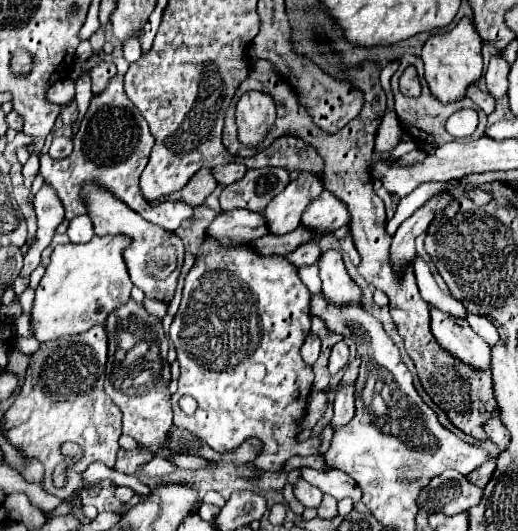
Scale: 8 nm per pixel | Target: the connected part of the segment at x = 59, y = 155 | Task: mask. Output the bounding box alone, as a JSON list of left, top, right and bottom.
[48,137,72,159]

